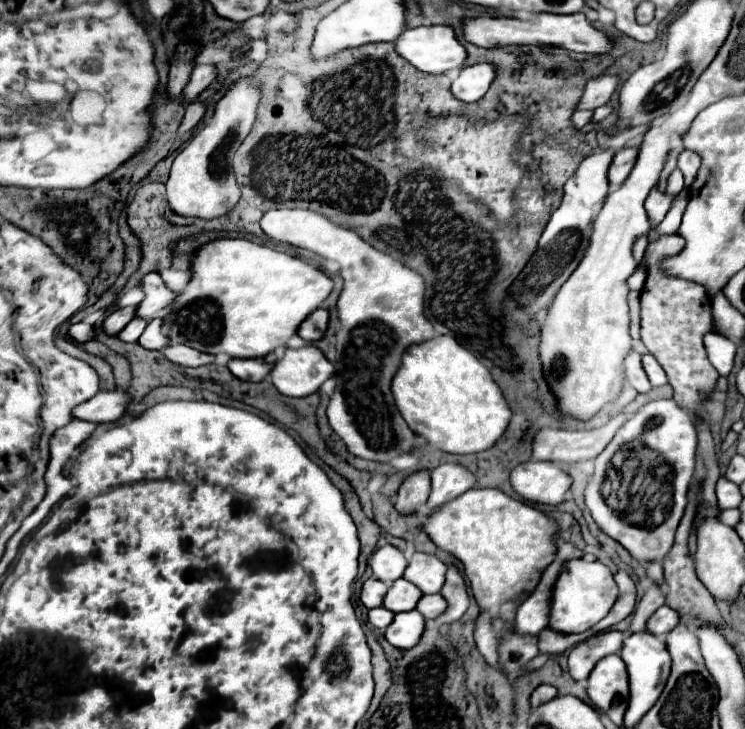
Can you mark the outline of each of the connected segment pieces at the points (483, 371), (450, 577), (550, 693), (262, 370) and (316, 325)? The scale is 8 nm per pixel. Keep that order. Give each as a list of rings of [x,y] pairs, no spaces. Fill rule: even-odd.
[[[436,335],[430,341],[410,345],[404,353],[400,371],[394,375],[392,381],[392,393],[398,403],[396,407],[408,427],[414,433],[426,437],[432,445],[440,447],[442,451],[458,455],[486,451],[502,437],[502,433],[510,425],[512,411],[502,395],[502,389],[494,383],[490,371],[468,349],[460,347],[460,343],[452,339],[452,335]]]
[[[450,565],[448,571],[446,571],[446,583],[440,591],[440,595],[448,601],[448,613],[444,613],[438,621],[440,623],[454,623],[458,621],[466,609],[468,609],[468,593],[466,593],[466,583],[458,571],[458,567]]]
[[[540,685],[538,689],[534,689],[534,693],[530,697],[530,703],[532,703],[532,707],[540,707],[542,703],[552,701],[556,695],[558,695],[558,691],[552,685]]]
[[[256,357],[256,359],[230,359],[228,369],[242,381],[262,381],[272,369],[272,357]]]
[[[316,309],[302,325],[300,325],[300,331],[298,335],[304,339],[304,341],[320,341],[324,335],[326,335],[326,329],[328,329],[328,311],[326,309]]]

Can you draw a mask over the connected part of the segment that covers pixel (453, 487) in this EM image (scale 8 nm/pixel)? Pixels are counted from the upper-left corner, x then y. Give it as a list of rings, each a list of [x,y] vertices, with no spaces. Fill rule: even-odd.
[[[440,465],[432,471],[432,493],[428,497],[426,507],[430,509],[438,509],[444,503],[452,501],[454,497],[458,497],[462,491],[472,489],[476,483],[476,477],[464,469],[462,465]]]

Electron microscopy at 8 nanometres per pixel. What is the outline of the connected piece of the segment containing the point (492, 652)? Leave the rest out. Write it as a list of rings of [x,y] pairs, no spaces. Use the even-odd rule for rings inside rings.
[[[480,615],[478,621],[476,621],[476,631],[474,631],[474,639],[476,639],[476,645],[480,649],[480,653],[484,655],[484,659],[496,667],[498,667],[498,659],[496,659],[496,643],[498,643],[498,637],[494,635],[492,627],[490,627],[490,617],[488,615]]]

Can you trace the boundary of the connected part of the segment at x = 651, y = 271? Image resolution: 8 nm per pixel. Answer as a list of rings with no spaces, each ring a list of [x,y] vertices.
[[[662,235],[646,247],[646,283],[640,295],[642,305],[642,325],[640,337],[646,345],[648,353],[652,353],[662,369],[668,375],[668,383],[674,389],[674,401],[690,411],[694,419],[702,417],[704,403],[716,387],[718,371],[712,367],[704,347],[704,335],[716,333],[714,315],[712,315],[712,299],[700,283],[680,279],[680,277],[664,277],[658,269],[662,255],[676,255],[682,251],[684,239],[680,235]]]

